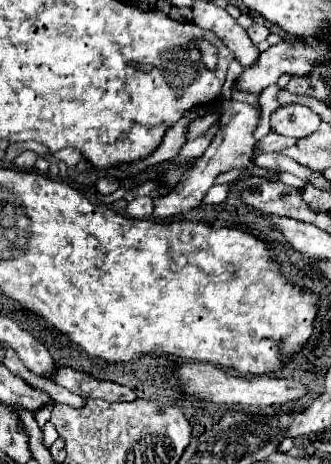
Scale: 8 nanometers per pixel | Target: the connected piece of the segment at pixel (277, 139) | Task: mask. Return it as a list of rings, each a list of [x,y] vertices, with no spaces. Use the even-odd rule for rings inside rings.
[[[270,132],[266,138],[260,140],[260,148],[262,148],[262,152],[280,152],[280,150],[284,150],[296,142],[298,142],[296,138],[288,138],[288,136]]]

